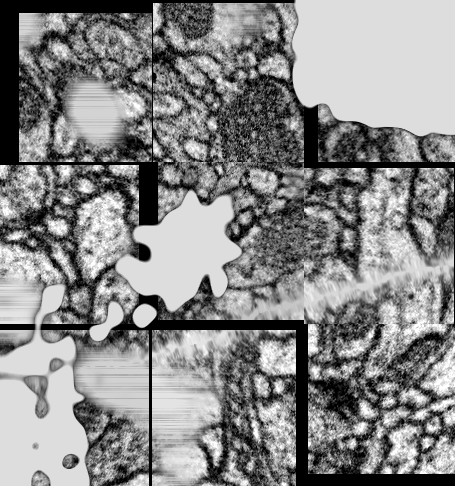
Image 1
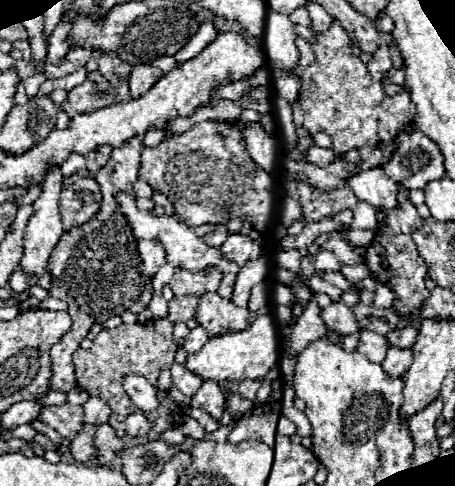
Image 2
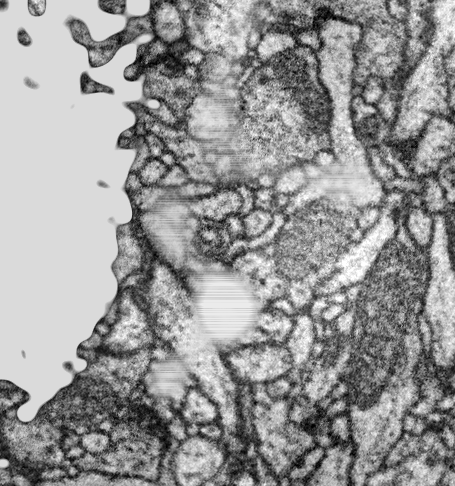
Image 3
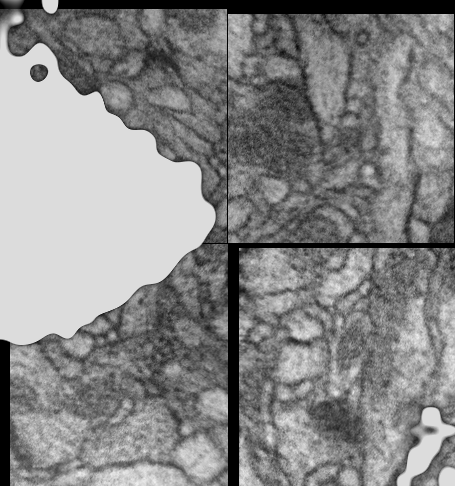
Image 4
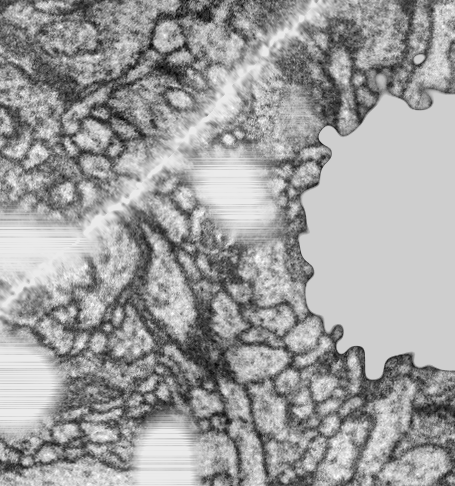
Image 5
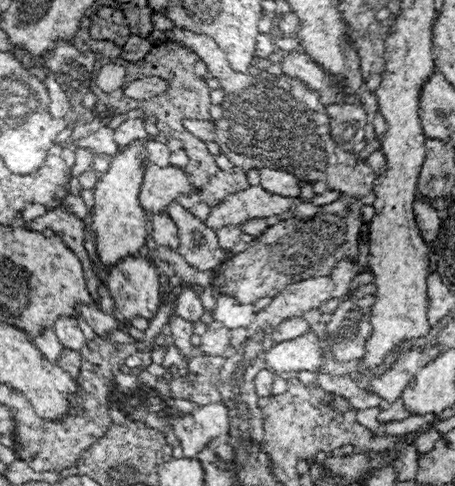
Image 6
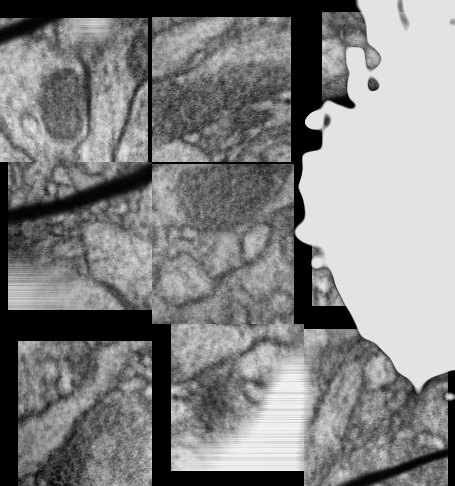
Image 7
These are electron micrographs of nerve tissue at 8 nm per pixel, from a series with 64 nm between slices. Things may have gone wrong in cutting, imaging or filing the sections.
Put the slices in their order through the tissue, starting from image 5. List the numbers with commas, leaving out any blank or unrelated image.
5, 3, 7, 4, 1, 6, 2

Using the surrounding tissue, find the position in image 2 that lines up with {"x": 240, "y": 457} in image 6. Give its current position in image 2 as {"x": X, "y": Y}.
{"x": 399, "y": 149}

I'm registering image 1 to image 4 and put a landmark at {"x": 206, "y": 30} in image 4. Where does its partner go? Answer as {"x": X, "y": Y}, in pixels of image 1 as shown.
{"x": 204, "y": 33}

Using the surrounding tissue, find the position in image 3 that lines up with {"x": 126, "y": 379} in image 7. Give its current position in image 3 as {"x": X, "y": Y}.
{"x": 331, "y": 159}

